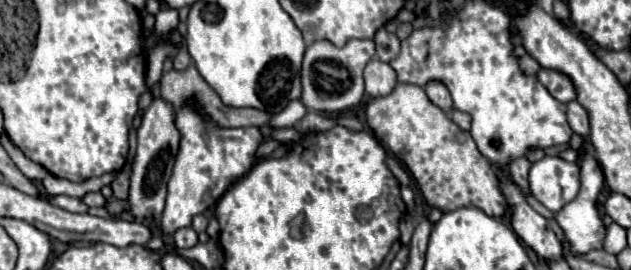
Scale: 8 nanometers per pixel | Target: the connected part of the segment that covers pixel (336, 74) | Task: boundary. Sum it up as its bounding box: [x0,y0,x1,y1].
[302,39,376,111]

